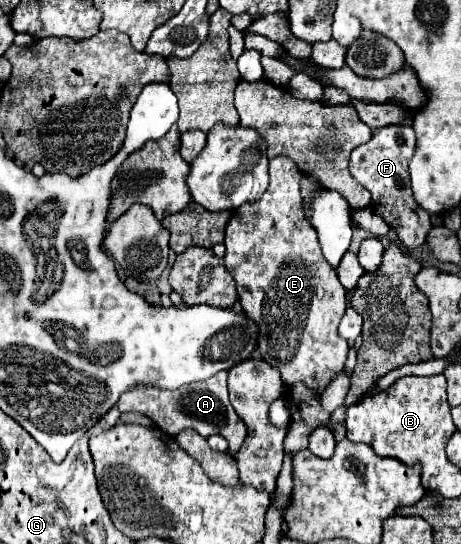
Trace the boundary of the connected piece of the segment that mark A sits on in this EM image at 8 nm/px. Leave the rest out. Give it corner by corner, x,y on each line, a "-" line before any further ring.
218,372
214,378
182,386
176,390
162,390
152,384
136,384
130,390
126,390
120,400
118,400
118,410
120,412
130,412
136,410
144,416
148,416
164,434
176,436
178,432
192,428
200,436
224,436
230,444
230,454
238,452
246,438
246,424
242,424
240,416
234,412
230,400
228,400
228,388
226,388
226,378
228,372

